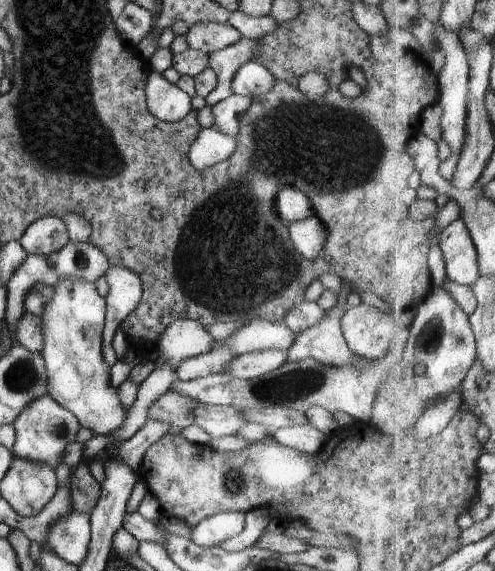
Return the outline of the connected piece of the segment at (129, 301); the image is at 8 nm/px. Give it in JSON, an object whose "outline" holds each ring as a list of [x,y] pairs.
{"outline":[[[108,266],[103,275],[109,285],[105,295],[105,316],[101,331],[101,354],[110,367],[119,357],[114,353],[111,339],[122,320],[139,304],[141,281],[129,269],[122,266]]]}

